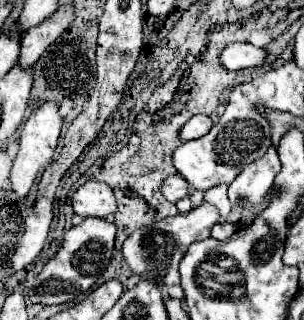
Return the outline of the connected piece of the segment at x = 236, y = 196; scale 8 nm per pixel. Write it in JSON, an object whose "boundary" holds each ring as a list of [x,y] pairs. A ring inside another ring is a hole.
{"boundary":[[[271,145],[263,157],[259,157],[255,163],[249,163],[229,185],[229,199],[233,205],[241,201],[249,203],[261,203],[267,191],[273,185],[275,175],[279,173],[281,163],[277,157],[275,147]]]}

